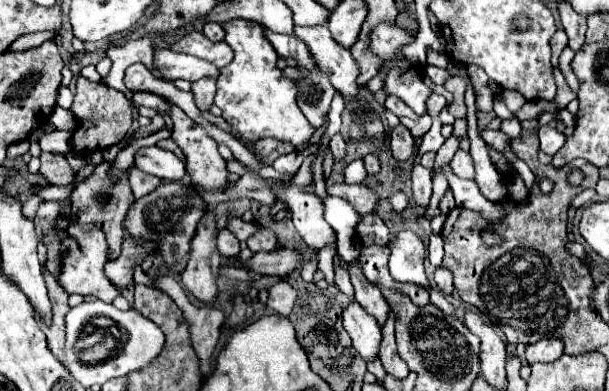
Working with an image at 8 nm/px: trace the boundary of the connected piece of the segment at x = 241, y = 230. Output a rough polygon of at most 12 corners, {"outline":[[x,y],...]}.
{"outline":[[240,217],[228,219],[226,225],[238,241],[246,241],[258,231],[258,225],[244,223]]}

